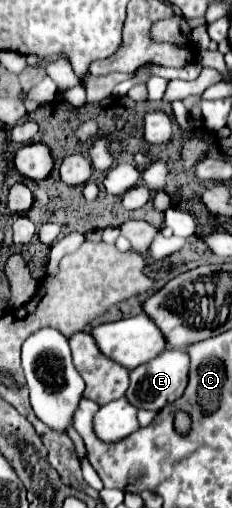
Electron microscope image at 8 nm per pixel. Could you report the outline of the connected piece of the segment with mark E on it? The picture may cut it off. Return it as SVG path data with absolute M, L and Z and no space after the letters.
M178 348L178 350L166 350L148 364L134 368L130 372L130 388L126 392L128 402L136 408L148 408L148 410L162 410L166 404L172 404L184 394L184 388L188 386L188 364L190 364L188 352Z

